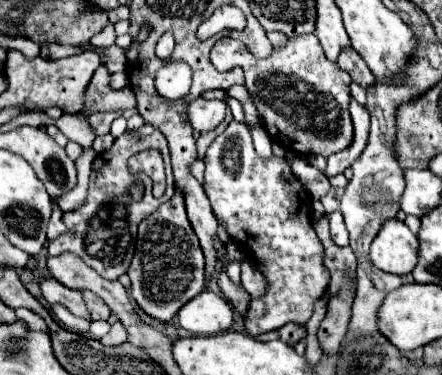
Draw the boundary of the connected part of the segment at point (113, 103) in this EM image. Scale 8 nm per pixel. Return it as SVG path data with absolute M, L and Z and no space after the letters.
M99 66L85 88L85 100L79 114L95 114L95 112L113 112L127 110L135 106L135 96L131 88L115 90L111 88L111 72L105 66Z

